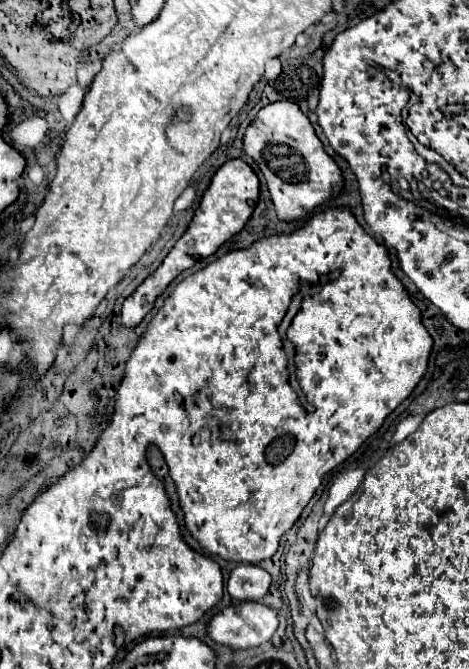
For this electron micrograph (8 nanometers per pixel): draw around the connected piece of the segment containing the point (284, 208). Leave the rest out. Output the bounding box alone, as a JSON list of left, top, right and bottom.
[242,101,342,221]

